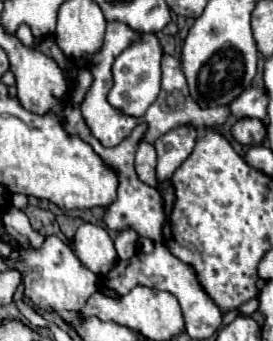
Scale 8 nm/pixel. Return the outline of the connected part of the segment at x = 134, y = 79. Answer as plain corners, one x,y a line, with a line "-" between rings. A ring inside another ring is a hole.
142,34
140,42
132,44
116,58
112,66
114,86
108,94
108,102
130,116
142,116
160,92
160,58
162,58
162,46
158,38
154,34

